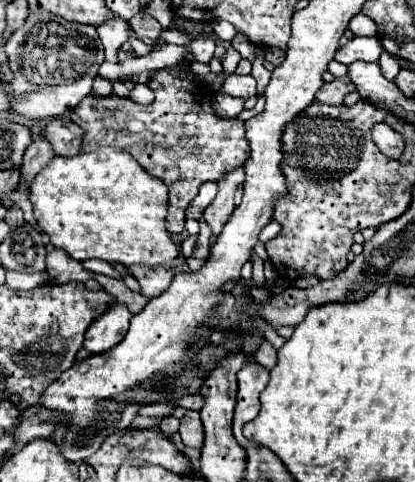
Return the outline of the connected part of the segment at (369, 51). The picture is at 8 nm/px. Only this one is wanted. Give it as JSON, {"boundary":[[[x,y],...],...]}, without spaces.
{"boundary":[[[378,36],[355,37],[343,48],[339,48],[339,52],[335,54],[335,60],[341,64],[349,64],[355,60],[377,62],[382,52],[383,47]]]}

